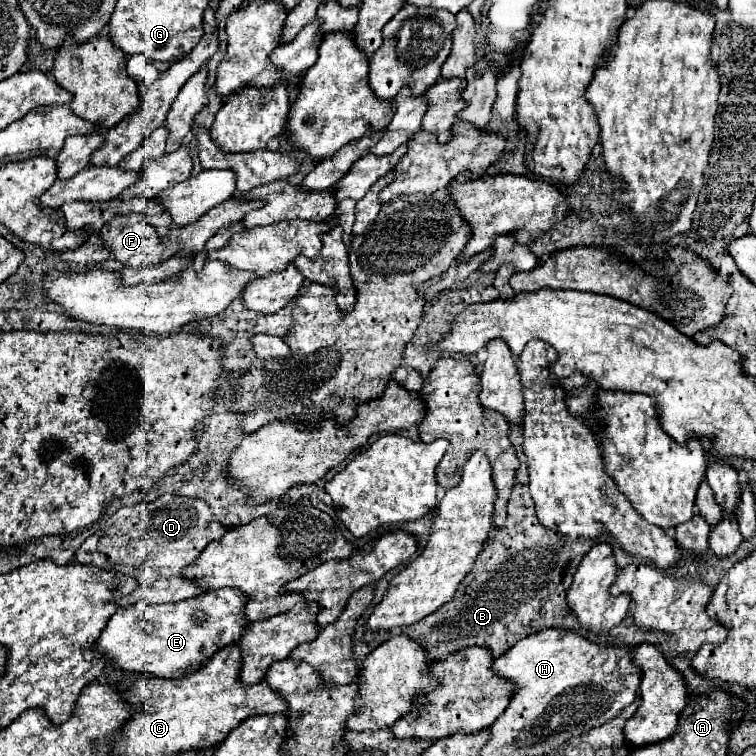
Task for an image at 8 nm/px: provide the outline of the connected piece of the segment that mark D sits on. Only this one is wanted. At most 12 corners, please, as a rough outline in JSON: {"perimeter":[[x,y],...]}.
{"perimeter":[[204,500],[124,506],[74,562],[134,578],[128,606],[204,592],[180,570],[226,526]]}

